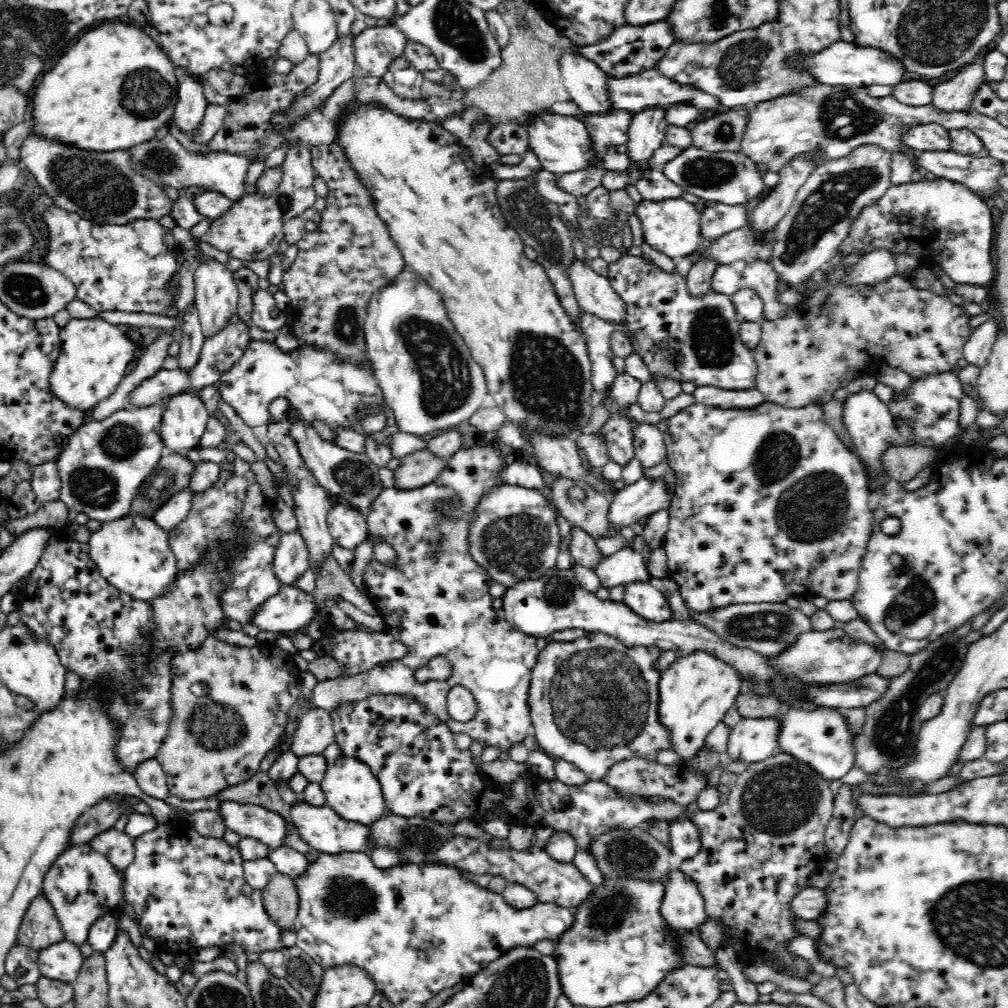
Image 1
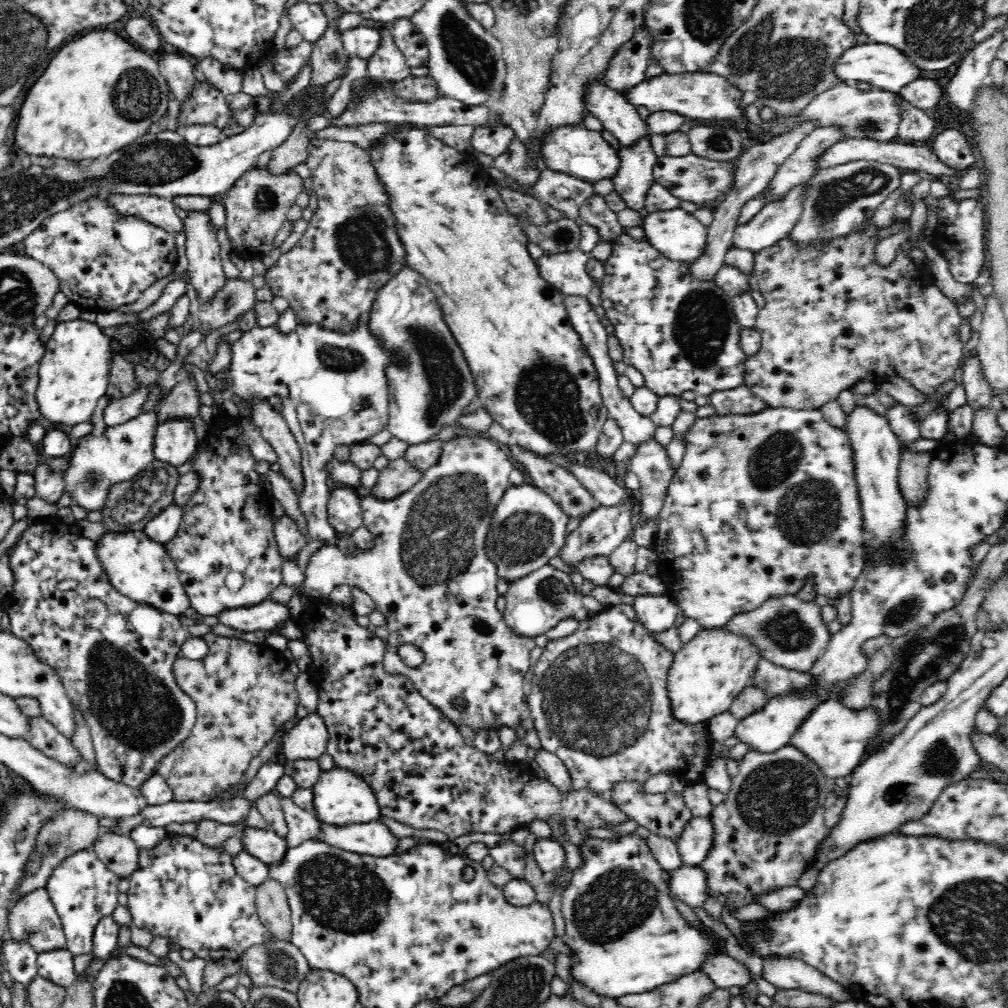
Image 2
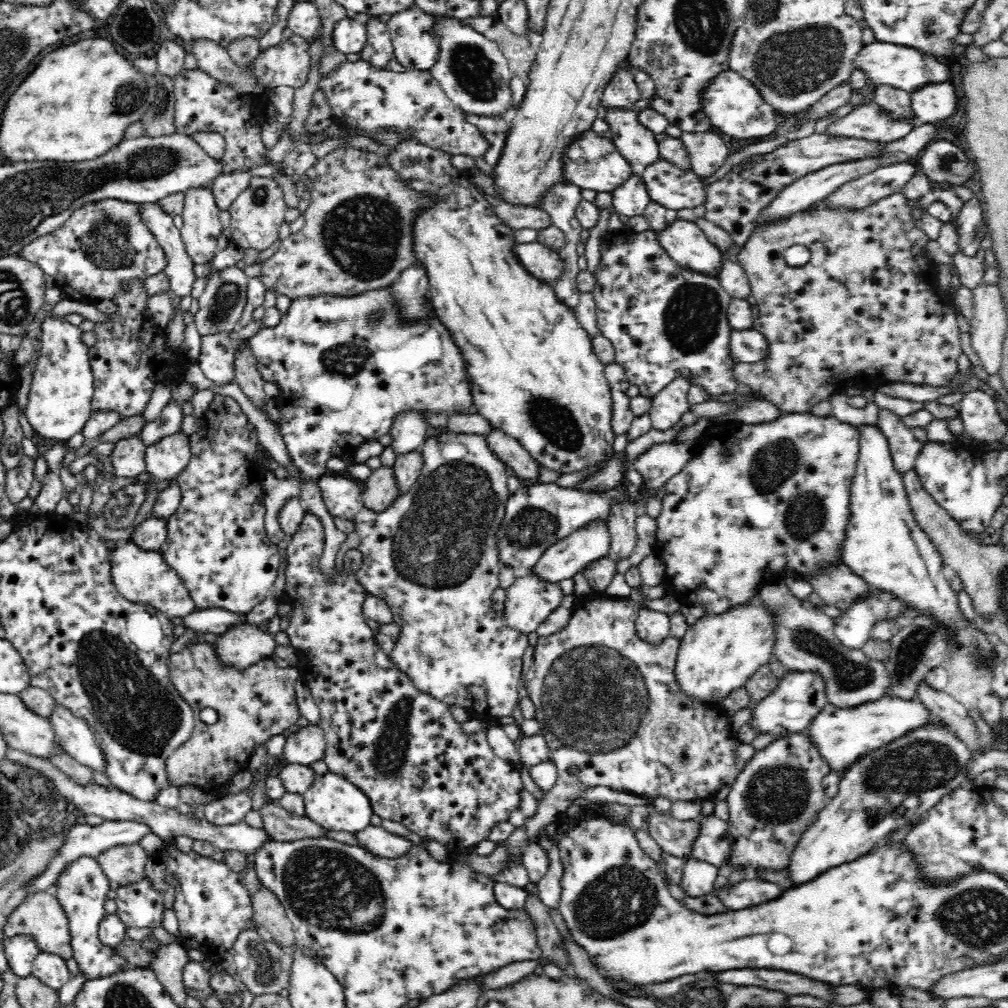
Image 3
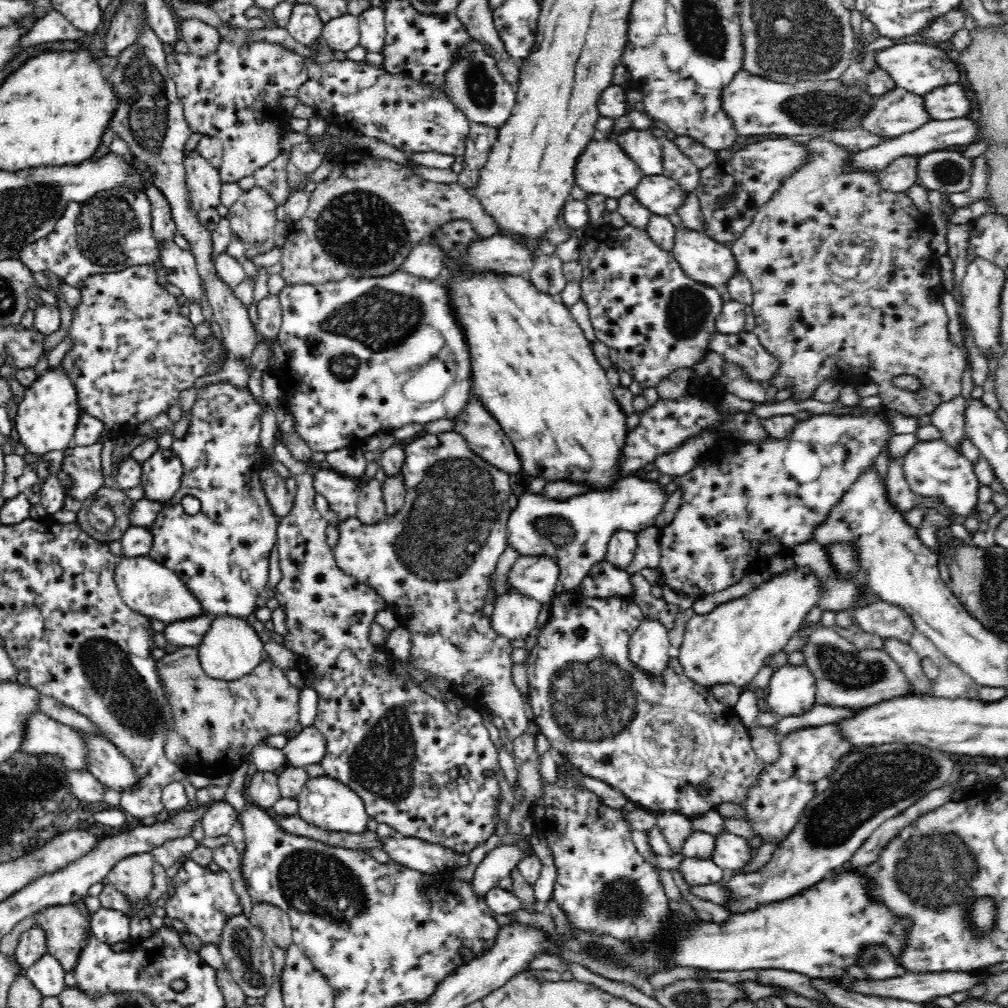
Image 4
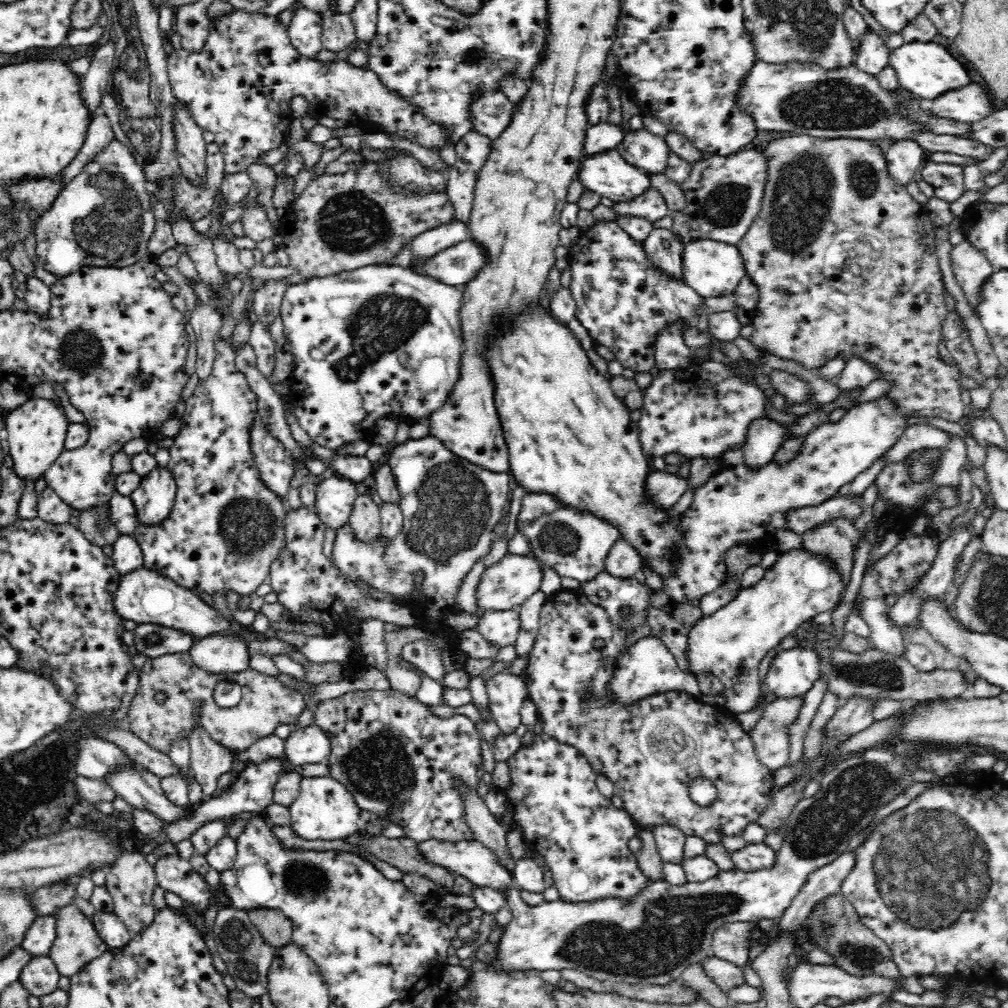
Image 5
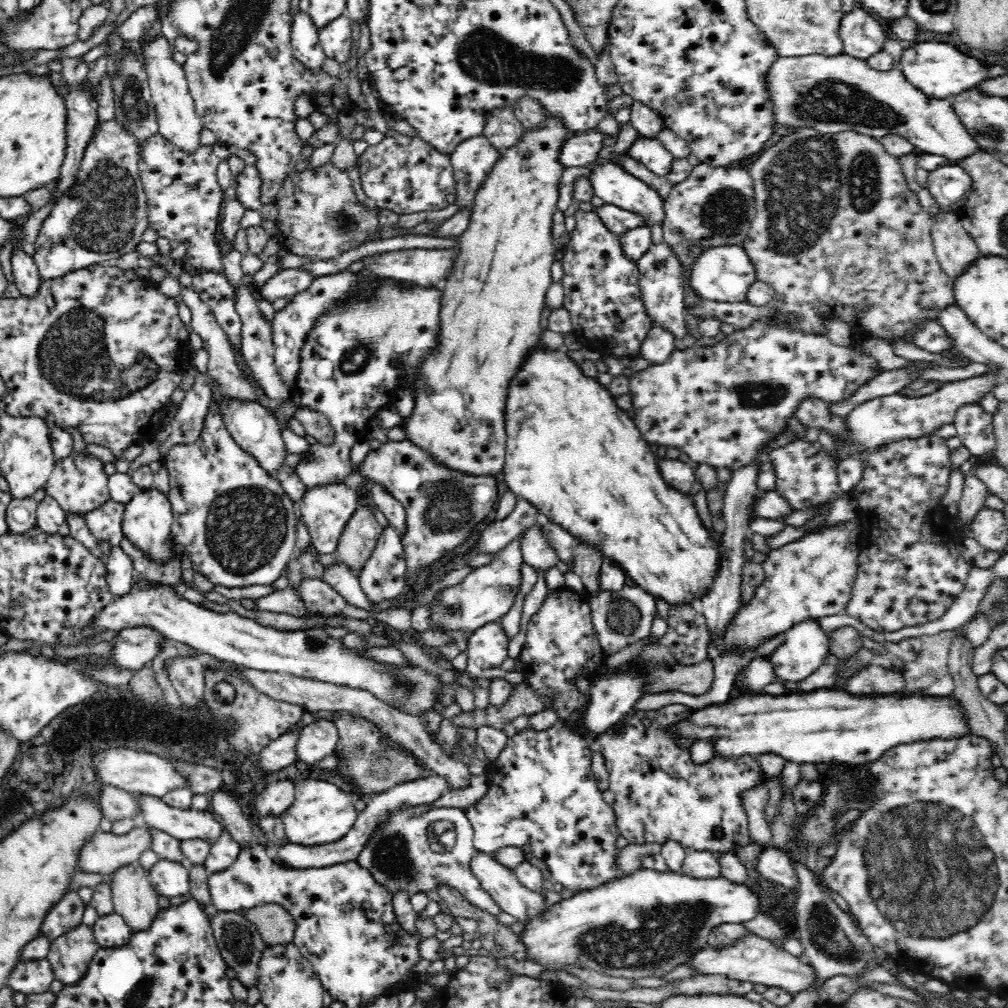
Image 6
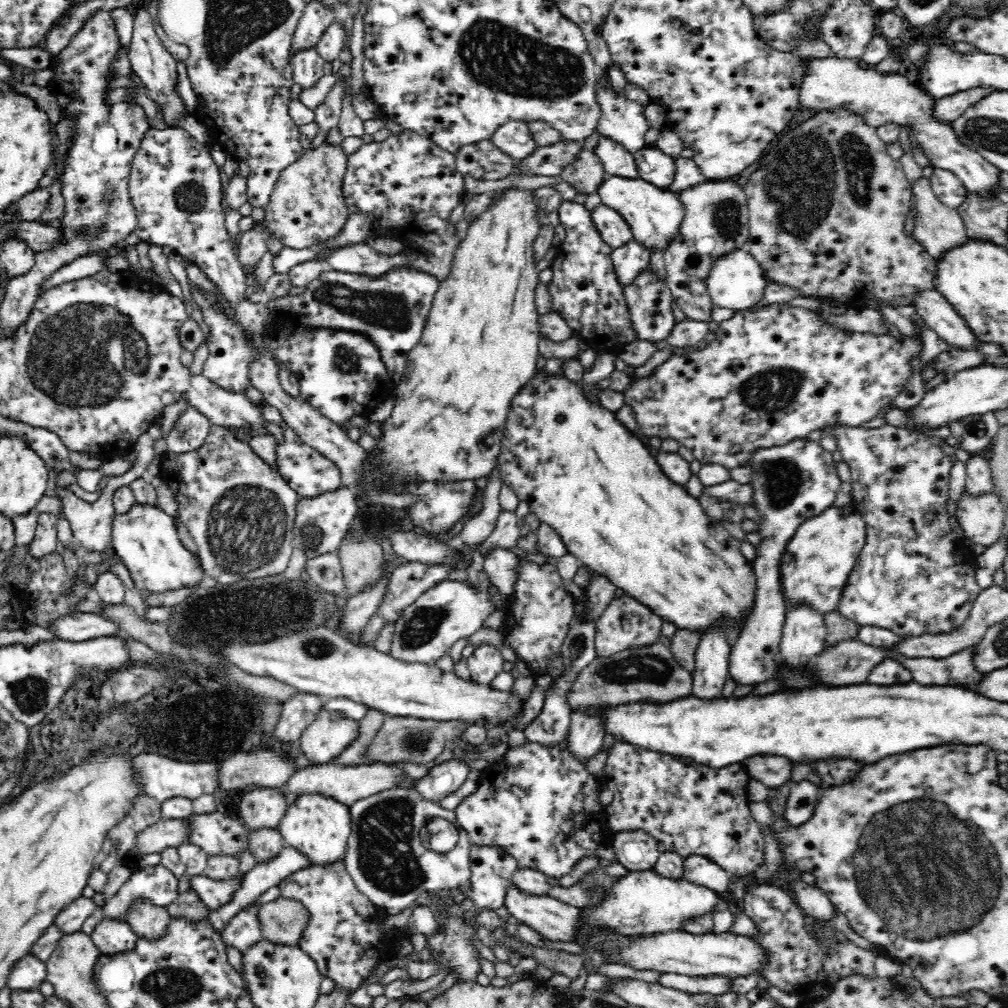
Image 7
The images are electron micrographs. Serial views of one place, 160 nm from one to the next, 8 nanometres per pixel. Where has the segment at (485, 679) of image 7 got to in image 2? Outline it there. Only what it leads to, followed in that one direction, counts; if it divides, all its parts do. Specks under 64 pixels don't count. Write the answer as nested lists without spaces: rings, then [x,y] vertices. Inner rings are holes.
[[[554,565],[542,566],[528,574],[509,583],[505,594],[505,611],[503,620],[508,628],[520,637],[536,638],[552,630],[560,620],[575,620],[586,622],[590,618],[596,618],[602,612],[608,612],[611,604],[602,604],[594,596],[585,595],[576,587],[568,572],[555,568]]]

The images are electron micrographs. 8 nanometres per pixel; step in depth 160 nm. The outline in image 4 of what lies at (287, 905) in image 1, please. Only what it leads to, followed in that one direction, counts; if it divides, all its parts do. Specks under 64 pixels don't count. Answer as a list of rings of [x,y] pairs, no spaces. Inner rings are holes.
[[[259,902],[252,904],[252,919],[257,922],[257,926],[262,930],[266,940],[274,942],[276,946],[287,948],[293,943],[294,929],[291,927],[291,921],[288,916],[278,906],[268,902]]]

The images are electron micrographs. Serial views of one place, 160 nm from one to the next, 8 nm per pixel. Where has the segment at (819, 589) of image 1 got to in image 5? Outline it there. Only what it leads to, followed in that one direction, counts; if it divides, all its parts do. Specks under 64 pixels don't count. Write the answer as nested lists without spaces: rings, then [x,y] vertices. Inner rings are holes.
[[[885,397],[878,398],[872,402],[860,403],[859,405],[853,406],[850,410],[847,410],[842,416],[839,422],[822,422],[820,426],[816,426],[812,432],[808,432],[806,436],[802,437],[801,449],[789,460],[789,461],[774,461],[772,459],[761,467],[750,467],[746,461],[742,464],[736,464],[736,466],[725,466],[716,473],[714,473],[710,478],[706,479],[701,485],[694,486],[694,496],[692,496],[692,504],[686,512],[681,514],[677,524],[677,532],[679,532],[679,543],[673,546],[673,551],[671,552],[671,566],[673,569],[668,575],[662,575],[661,580],[664,584],[663,590],[670,596],[671,600],[680,601],[688,603],[694,598],[700,599],[705,594],[716,590],[719,586],[722,586],[727,582],[728,578],[728,566],[726,565],[726,554],[734,548],[734,546],[744,546],[744,544],[754,544],[756,548],[752,548],[759,552],[760,554],[769,551],[771,548],[775,550],[776,547],[776,536],[784,530],[790,530],[788,527],[788,514],[794,513],[800,509],[810,509],[816,506],[822,505],[824,502],[831,500],[833,496],[836,496],[840,492],[842,486],[850,484],[858,474],[862,474],[864,470],[868,470],[871,464],[874,464],[876,460],[882,459],[882,456],[898,442],[900,436],[904,434],[904,430],[908,428],[906,424],[906,418],[903,414],[898,411],[898,407],[888,401]]]

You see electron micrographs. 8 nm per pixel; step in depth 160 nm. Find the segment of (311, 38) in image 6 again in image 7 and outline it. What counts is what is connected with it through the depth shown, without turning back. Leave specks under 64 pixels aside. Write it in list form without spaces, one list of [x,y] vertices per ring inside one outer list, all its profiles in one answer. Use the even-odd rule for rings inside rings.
[[[315,46],[297,50],[291,60],[294,82],[304,88],[314,86],[315,82],[324,76],[324,71],[322,71],[324,63],[325,60],[320,56]]]

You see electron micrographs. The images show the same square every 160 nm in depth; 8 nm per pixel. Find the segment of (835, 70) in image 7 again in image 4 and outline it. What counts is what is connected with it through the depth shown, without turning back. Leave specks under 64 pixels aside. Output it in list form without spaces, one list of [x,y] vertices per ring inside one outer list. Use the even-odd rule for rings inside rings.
[[[744,69],[736,71],[732,80],[720,89],[720,106],[725,116],[733,122],[737,136],[760,136],[760,134],[779,134],[791,138],[807,138],[816,133],[829,130],[858,128],[859,120],[873,105],[874,98],[868,91],[860,91],[857,86],[844,88],[839,80],[828,82],[796,82],[778,84],[759,76],[752,76]]]

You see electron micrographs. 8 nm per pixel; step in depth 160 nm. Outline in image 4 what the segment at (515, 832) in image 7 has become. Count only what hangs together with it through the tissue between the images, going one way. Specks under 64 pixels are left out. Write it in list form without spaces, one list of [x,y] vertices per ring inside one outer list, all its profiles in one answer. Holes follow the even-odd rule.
[[[557,753],[554,754],[558,759],[562,758],[564,763],[568,765],[570,776],[561,774],[559,767],[557,768],[558,779],[553,784],[546,781],[546,788],[544,788],[546,789],[546,794],[544,794],[542,798],[538,798],[536,804],[532,806],[531,819],[532,822],[535,823],[535,830],[538,831],[538,834],[542,835],[543,838],[546,838],[549,841],[550,847],[552,848],[557,862],[556,867],[558,868],[558,879],[553,897],[556,904],[560,907],[560,910],[566,915],[570,926],[573,926],[573,928],[583,930],[583,932],[587,932],[588,934],[594,934],[595,932],[597,936],[611,936],[612,938],[615,938],[615,940],[629,944],[629,946],[635,948],[637,952],[640,952],[640,946],[645,946],[645,950],[657,946],[657,948],[661,950],[657,954],[657,960],[661,962],[661,966],[670,969],[688,968],[704,970],[705,972],[711,970],[717,970],[718,972],[734,970],[740,972],[741,970],[780,968],[780,970],[787,970],[788,972],[804,974],[804,976],[808,976],[811,980],[814,978],[824,978],[830,981],[844,981],[845,979],[850,978],[848,976],[848,968],[852,968],[852,966],[860,967],[860,964],[862,964],[862,956],[864,956],[864,950],[868,950],[870,946],[883,946],[883,948],[895,958],[895,961],[899,965],[902,964],[902,956],[904,956],[904,950],[906,950],[908,940],[910,940],[910,930],[912,930],[912,926],[914,926],[913,918],[911,918],[911,916],[897,916],[895,912],[891,910],[891,906],[889,906],[885,900],[881,900],[880,895],[877,897],[876,895],[872,895],[875,878],[871,878],[871,876],[867,874],[866,869],[864,871],[855,870],[855,868],[851,868],[851,866],[833,872],[823,880],[820,880],[820,882],[814,884],[814,886],[810,886],[810,888],[801,890],[796,894],[788,895],[788,898],[784,898],[784,900],[770,902],[770,904],[758,904],[754,910],[746,910],[746,912],[731,914],[730,918],[726,918],[724,922],[713,922],[713,920],[702,919],[698,919],[696,922],[693,922],[693,920],[690,920],[690,922],[684,920],[683,922],[683,920],[679,918],[681,915],[676,914],[675,916],[675,912],[671,910],[671,901],[669,900],[668,895],[666,895],[666,891],[661,882],[660,869],[653,864],[650,864],[650,862],[647,862],[646,858],[640,854],[638,848],[636,848],[633,837],[630,835],[632,830],[631,826],[621,817],[621,814],[617,809],[604,804],[597,794],[586,789],[580,789],[576,781],[572,779],[572,776],[578,774],[578,772],[563,758],[563,755],[559,756]]]

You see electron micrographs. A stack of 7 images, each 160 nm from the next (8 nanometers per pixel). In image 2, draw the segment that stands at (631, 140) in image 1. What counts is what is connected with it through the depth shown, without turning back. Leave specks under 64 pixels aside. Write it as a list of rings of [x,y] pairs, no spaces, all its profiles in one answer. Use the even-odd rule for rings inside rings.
[[[650,128],[635,143],[618,149],[620,166],[613,176],[614,190],[626,201],[626,208],[636,211],[645,206],[648,187],[654,181],[657,155],[652,148]]]

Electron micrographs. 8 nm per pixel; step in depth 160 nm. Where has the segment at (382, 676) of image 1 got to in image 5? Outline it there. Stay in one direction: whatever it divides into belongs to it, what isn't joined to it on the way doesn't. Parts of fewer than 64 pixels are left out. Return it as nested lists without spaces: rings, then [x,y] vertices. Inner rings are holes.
[[[428,436],[425,438],[407,440],[392,450],[387,462],[396,475],[396,483],[401,493],[401,510],[403,511],[403,526],[398,535],[377,537],[364,541],[358,539],[356,531],[352,529],[350,522],[337,528],[336,538],[332,551],[335,565],[351,580],[364,582],[370,588],[376,588],[384,594],[394,596],[400,600],[401,606],[409,608],[415,623],[423,636],[406,644],[401,650],[401,657],[414,663],[422,669],[430,678],[442,683],[446,677],[446,665],[444,654],[446,652],[460,652],[460,634],[452,630],[448,624],[448,618],[458,614],[458,590],[466,578],[466,574],[474,568],[474,564],[482,562],[484,556],[490,554],[492,544],[496,536],[492,536],[492,530],[508,513],[508,507],[512,493],[510,492],[510,476],[507,473],[492,472],[480,467],[456,455],[452,449],[448,449],[443,440]],[[418,572],[422,572],[420,584],[416,582]],[[498,673],[484,678],[489,698],[489,716],[504,734],[512,734],[522,724],[522,703],[528,697],[526,683],[521,676]]]

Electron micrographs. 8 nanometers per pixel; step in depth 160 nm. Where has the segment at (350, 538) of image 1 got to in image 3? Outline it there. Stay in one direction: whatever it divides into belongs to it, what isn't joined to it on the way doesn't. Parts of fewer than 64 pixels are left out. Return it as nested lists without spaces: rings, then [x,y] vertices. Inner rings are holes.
[[[344,473],[322,476],[318,487],[326,510],[334,518],[354,521],[364,508],[362,486]]]

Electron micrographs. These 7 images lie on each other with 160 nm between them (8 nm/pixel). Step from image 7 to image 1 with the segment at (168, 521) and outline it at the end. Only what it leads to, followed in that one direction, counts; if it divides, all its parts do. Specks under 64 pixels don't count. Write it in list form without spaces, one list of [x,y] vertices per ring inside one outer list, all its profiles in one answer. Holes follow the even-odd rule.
[[[183,391],[167,399],[161,434],[168,452],[186,453],[204,435],[210,414],[198,392]]]

